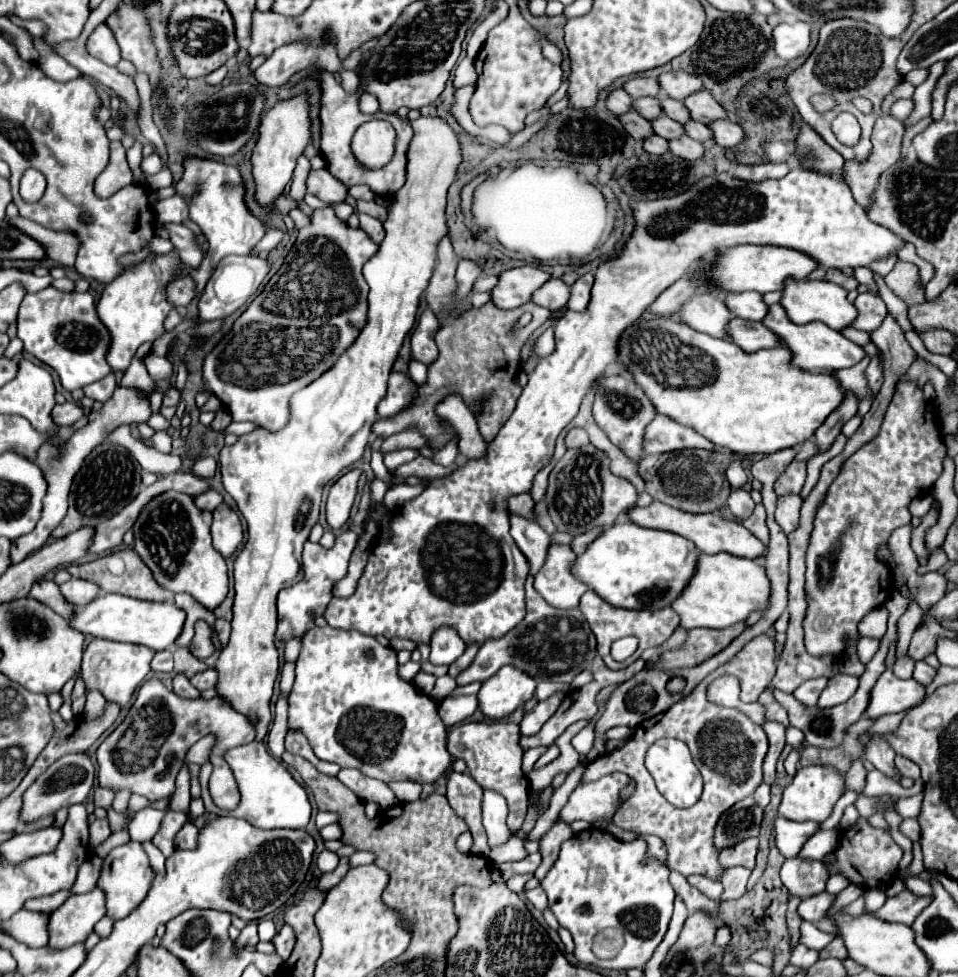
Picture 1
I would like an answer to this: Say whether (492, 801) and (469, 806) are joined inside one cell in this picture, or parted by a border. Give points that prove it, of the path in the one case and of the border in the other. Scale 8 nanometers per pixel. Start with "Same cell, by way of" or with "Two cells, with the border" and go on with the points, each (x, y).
Two cells, with the border (484, 790), (480, 806), (482, 807), (482, 822), (485, 826), (485, 831), (487, 832), (489, 847), (491, 847)

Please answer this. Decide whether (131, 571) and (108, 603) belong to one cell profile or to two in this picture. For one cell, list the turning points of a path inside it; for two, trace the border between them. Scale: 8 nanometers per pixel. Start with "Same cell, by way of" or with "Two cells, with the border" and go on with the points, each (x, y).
Two cells, with the border (103, 591), (107, 593), (126, 595), (127, 597), (133, 599), (142, 599), (145, 601), (173, 601)

